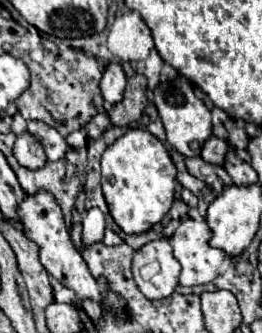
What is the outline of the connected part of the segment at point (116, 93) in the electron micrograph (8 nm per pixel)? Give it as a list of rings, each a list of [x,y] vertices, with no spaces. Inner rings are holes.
[[[106,64],[102,80],[100,80],[100,90],[102,90],[102,98],[114,106],[124,98],[124,86],[126,86],[126,76],[122,72],[120,64]]]

